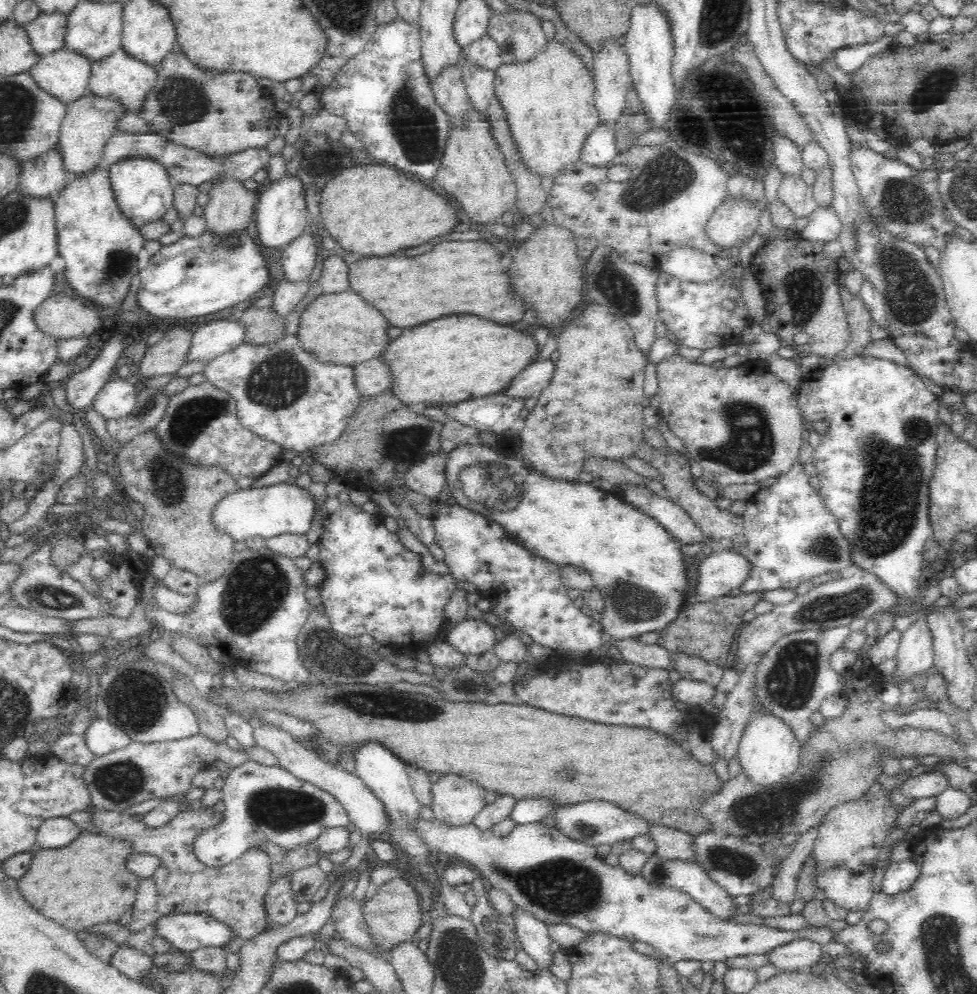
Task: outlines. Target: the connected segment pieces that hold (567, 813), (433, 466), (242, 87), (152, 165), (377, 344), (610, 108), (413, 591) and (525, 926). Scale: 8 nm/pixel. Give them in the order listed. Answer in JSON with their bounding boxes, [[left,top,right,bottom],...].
[[553,800,651,847],[405,451,447,504],[136,47,285,157],[109,157,173,229],[297,287,390,365],[593,40,633,128],[316,500,457,654],[512,907,552,969]]

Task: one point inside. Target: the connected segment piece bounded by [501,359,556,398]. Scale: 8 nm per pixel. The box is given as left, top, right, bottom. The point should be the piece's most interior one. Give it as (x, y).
(534, 378)

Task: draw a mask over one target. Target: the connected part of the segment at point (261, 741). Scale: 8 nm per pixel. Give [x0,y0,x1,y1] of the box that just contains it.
[253,723,389,837]

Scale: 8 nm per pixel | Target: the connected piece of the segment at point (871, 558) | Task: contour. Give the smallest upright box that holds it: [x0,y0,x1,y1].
[798,355,940,606]

